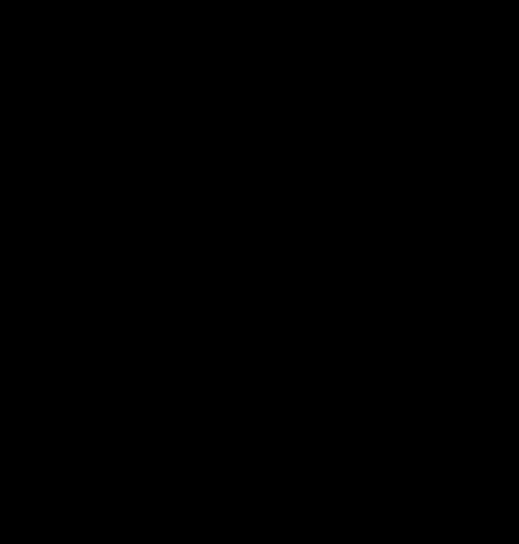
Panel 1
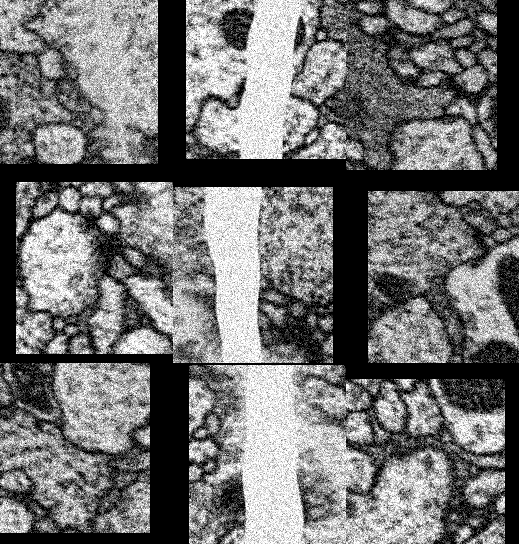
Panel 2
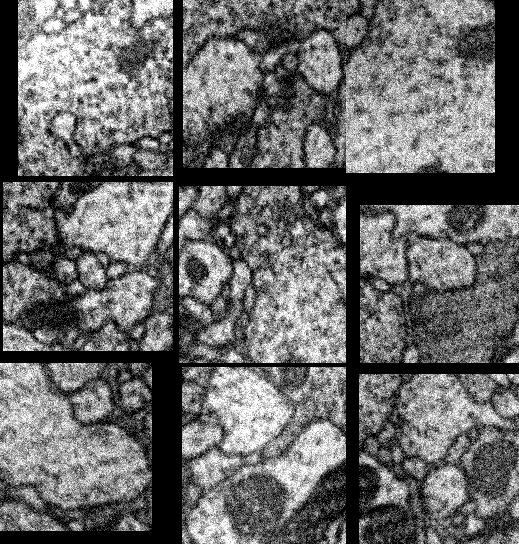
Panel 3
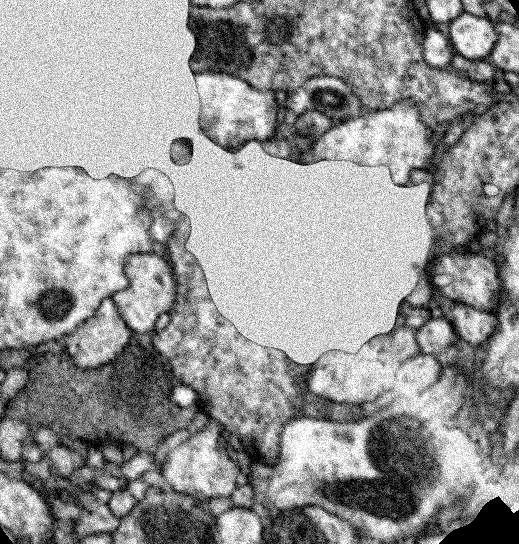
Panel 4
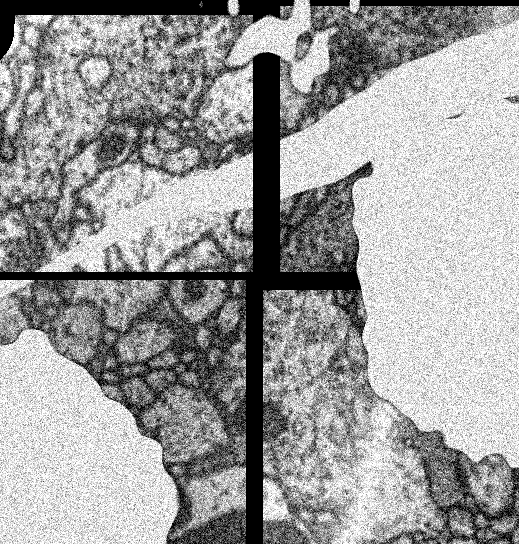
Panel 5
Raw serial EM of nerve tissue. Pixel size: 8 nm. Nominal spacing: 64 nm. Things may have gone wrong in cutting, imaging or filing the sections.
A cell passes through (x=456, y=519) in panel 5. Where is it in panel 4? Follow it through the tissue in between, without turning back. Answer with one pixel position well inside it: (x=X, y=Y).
(x=121, y=504)

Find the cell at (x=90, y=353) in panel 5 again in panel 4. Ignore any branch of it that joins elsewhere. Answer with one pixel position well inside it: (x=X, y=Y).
(x=473, y=280)

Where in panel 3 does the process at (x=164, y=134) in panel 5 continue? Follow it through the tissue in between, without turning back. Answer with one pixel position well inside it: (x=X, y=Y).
(x=147, y=161)

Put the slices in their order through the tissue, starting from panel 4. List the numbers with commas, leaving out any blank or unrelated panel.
4, 2, 3, 5

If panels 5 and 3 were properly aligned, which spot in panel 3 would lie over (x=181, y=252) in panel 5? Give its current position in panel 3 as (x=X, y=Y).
(x=165, y=228)

